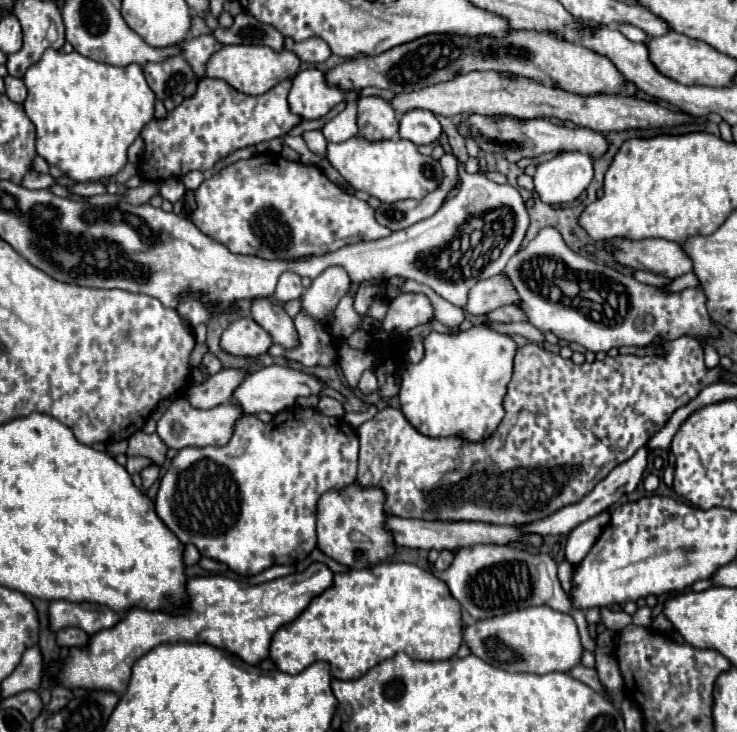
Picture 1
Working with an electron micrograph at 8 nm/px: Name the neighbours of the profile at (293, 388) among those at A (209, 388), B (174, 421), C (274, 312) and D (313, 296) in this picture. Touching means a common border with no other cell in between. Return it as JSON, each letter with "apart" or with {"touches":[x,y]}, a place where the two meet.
{"A":{"touches":[238,387]},"B":{"touches":[239,406]},"C":"apart","D":"apart"}

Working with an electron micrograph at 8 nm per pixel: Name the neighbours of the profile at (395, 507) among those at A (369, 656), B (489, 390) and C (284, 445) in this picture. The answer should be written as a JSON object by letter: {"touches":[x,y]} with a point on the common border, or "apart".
{"A":"apart","B":{"touches":[461,435]},"C":{"touches":[357,454]}}

